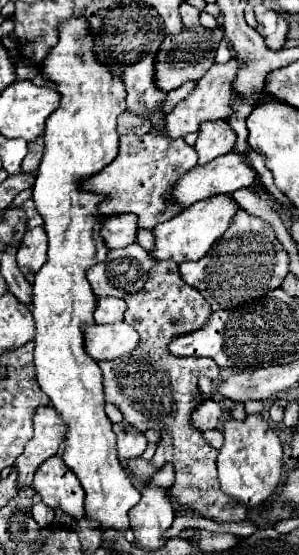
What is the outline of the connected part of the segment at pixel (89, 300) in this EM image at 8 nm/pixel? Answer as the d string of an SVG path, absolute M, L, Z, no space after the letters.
M70 17L58 27L58 43L48 51L42 61L42 77L56 85L60 93L58 109L48 117L44 129L46 149L42 155L42 163L34 183L34 201L44 217L44 229L48 233L48 261L36 273L34 281L34 297L32 297L32 315L36 325L36 349L34 349L34 365L36 365L36 379L40 389L50 397L54 409L68 425L66 435L66 451L64 463L76 473L84 491L86 491L86 517L96 519L102 529L114 527L124 533L130 527L128 511L140 501L140 491L134 489L132 481L128 479L124 467L118 461L116 453L116 437L112 431L112 423L104 413L104 391L102 391L102 373L98 363L84 351L84 335L80 331L82 325L94 323L92 313L96 309L96 295L92 293L86 269L106 259L108 247L100 239L100 223L102 217L96 217L98 203L104 199L96 193L86 193L80 189L80 181L86 177L96 175L108 163L114 161L118 155L118 133L116 133L116 117L126 111L126 89L120 75L114 75L106 65L100 65L94 55L92 33L88 33L88 19L86 17Z

